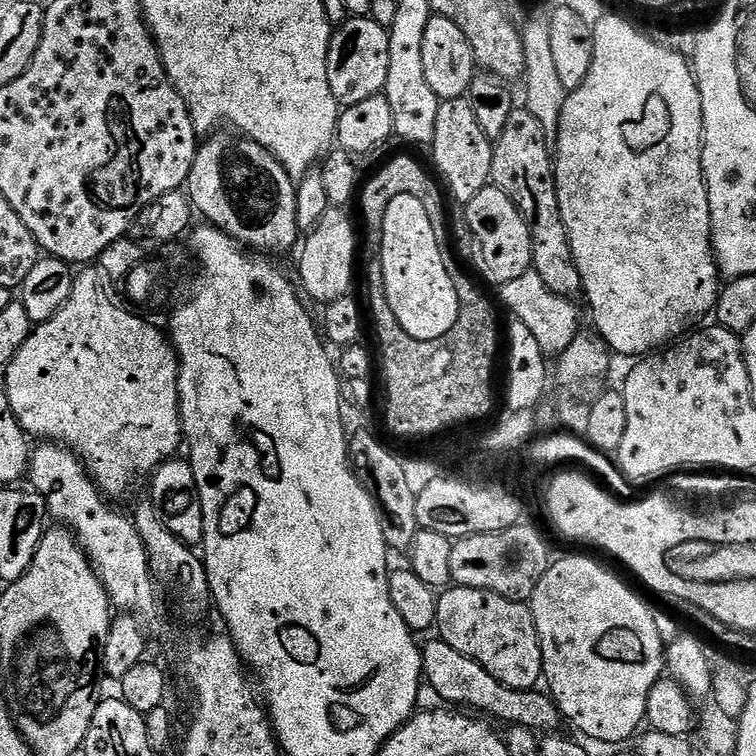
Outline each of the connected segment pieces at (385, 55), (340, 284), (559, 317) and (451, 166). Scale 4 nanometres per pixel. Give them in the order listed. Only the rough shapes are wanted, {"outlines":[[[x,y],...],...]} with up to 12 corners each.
{"outlines":[[[371,16],[332,33],[326,78],[341,109],[381,95],[390,38]],[[329,210],[302,240],[298,284],[320,306],[352,292],[358,232]],[[530,270],[499,285],[501,302],[545,357],[581,335],[577,301]],[[471,100],[440,101],[430,151],[467,206],[492,179],[493,143]]]}

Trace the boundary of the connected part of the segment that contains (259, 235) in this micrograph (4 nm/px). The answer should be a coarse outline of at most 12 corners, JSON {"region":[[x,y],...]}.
{"region":[[231,131],[196,149],[186,191],[256,254],[298,244],[296,184]]}

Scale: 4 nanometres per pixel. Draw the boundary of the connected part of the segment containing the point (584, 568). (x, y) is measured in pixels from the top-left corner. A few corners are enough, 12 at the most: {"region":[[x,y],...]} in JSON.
{"region":[[584,556],[530,607],[561,717],[635,737],[666,672],[656,616]]}

